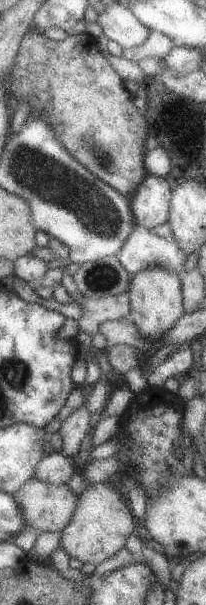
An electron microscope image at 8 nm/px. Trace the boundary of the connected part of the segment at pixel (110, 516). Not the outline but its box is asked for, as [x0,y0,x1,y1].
[60,484,136,565]

